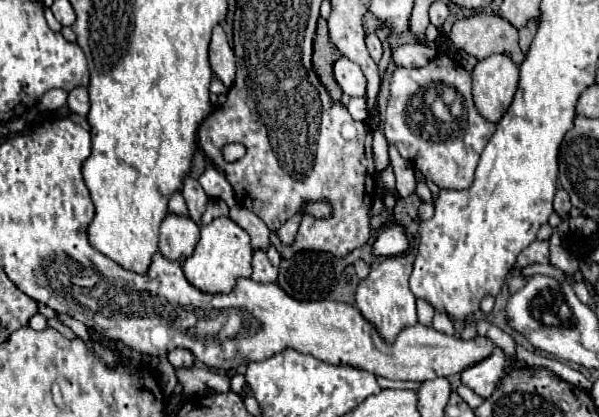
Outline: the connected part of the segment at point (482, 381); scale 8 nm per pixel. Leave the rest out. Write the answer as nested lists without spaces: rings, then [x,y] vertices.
[[[495,346],[493,356],[487,356],[481,364],[473,364],[473,368],[465,368],[465,372],[461,372],[461,382],[479,396],[489,398],[495,392],[505,366],[515,366],[517,362],[517,358],[509,358],[499,346]]]

